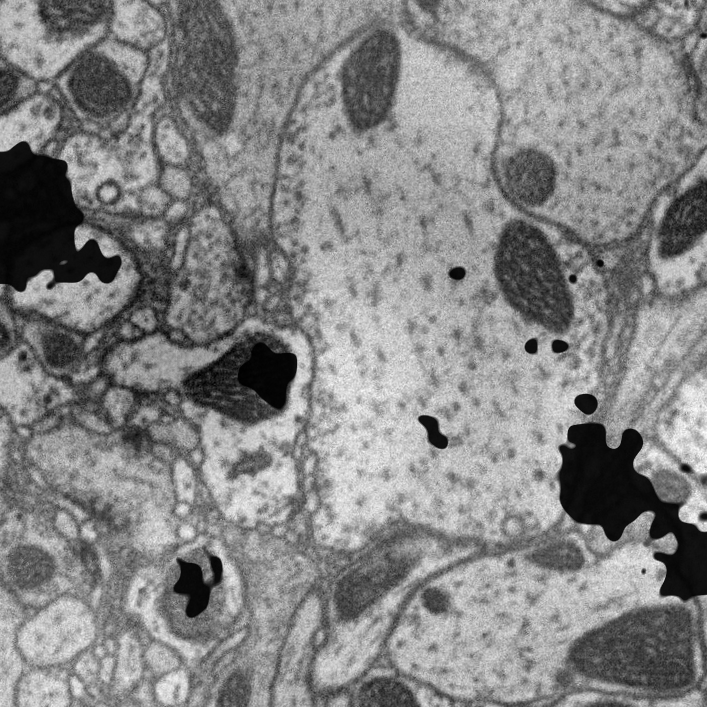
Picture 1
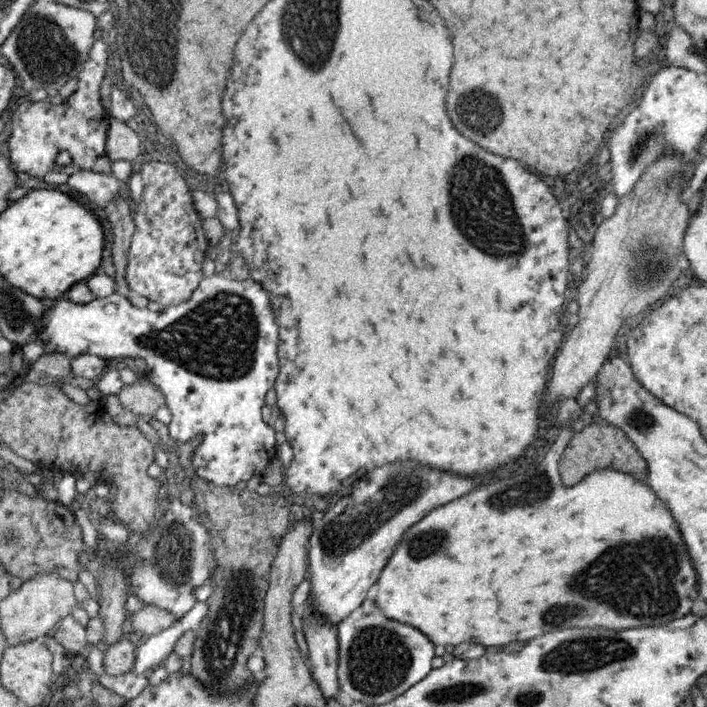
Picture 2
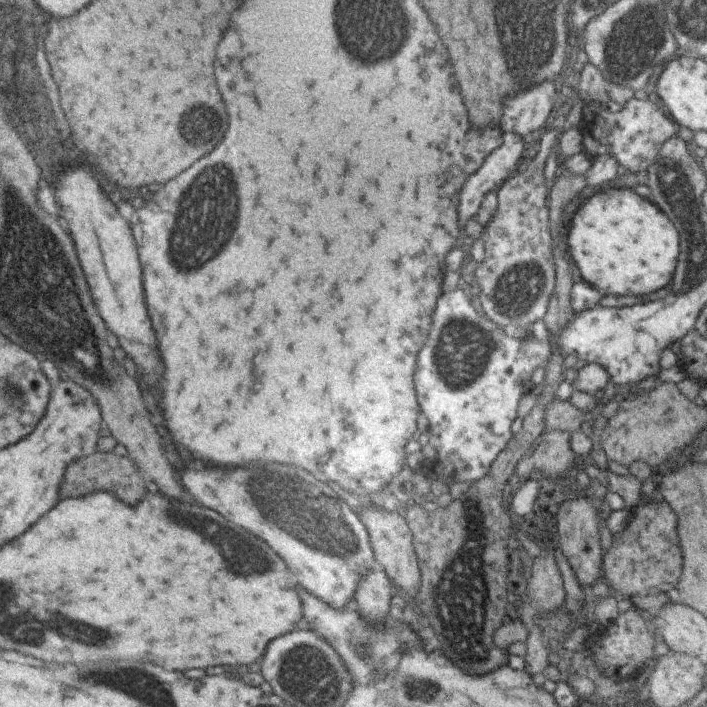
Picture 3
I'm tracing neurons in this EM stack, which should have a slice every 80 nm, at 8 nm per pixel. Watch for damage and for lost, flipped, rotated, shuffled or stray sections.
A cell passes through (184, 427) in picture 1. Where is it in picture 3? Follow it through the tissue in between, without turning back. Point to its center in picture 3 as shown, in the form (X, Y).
(559, 416)

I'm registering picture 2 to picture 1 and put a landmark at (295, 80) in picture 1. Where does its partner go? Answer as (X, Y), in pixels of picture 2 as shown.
(243, 34)

